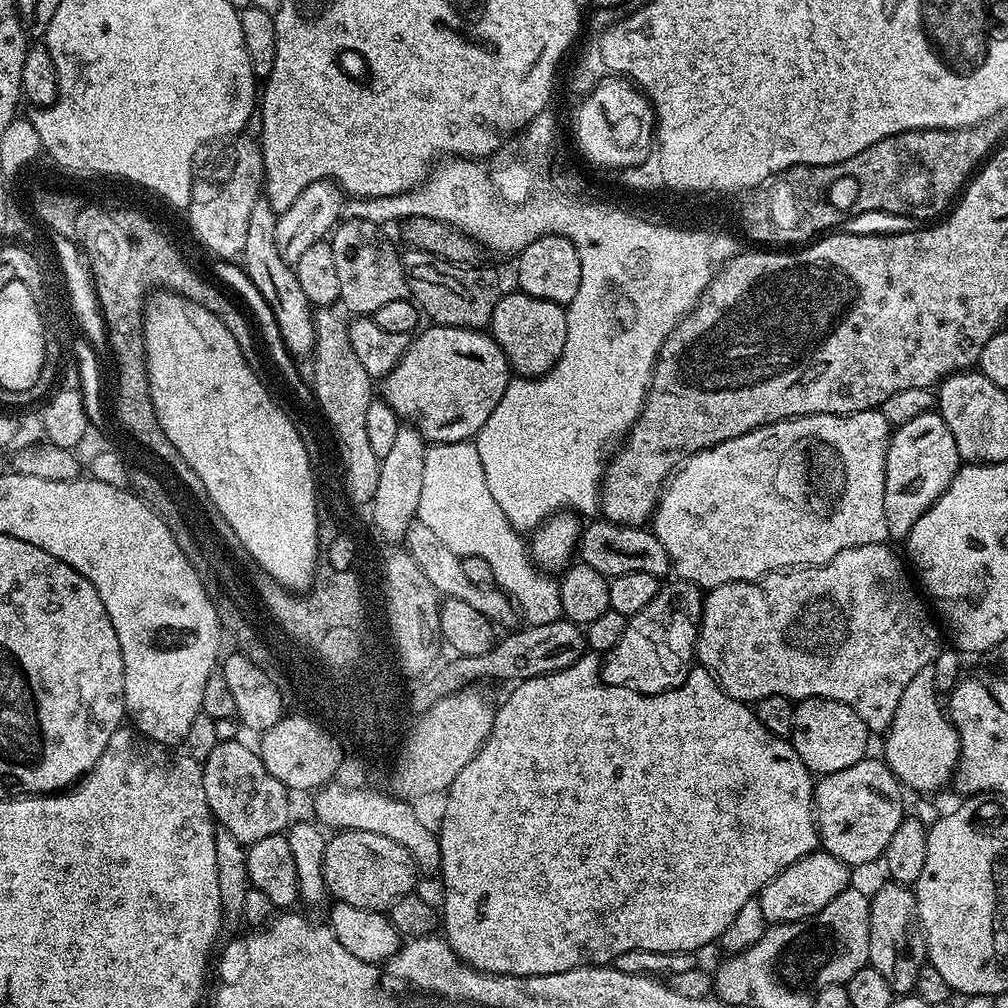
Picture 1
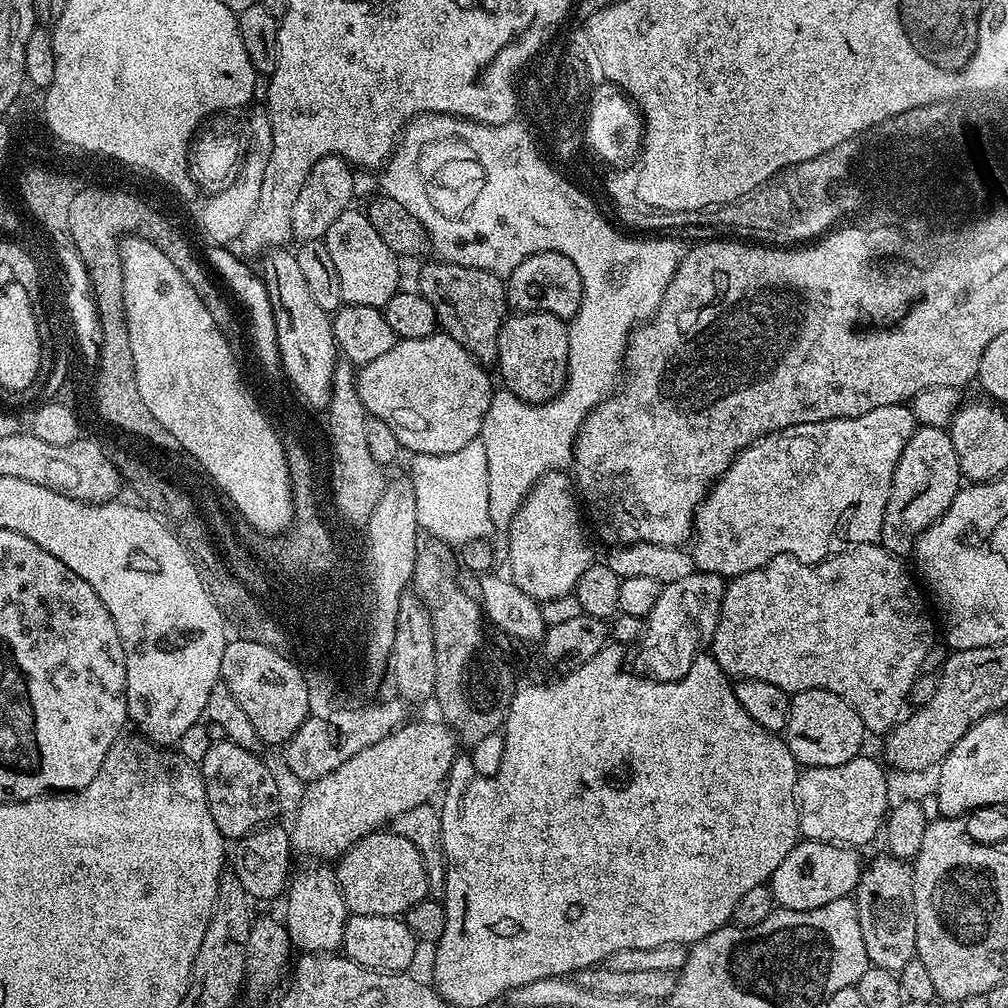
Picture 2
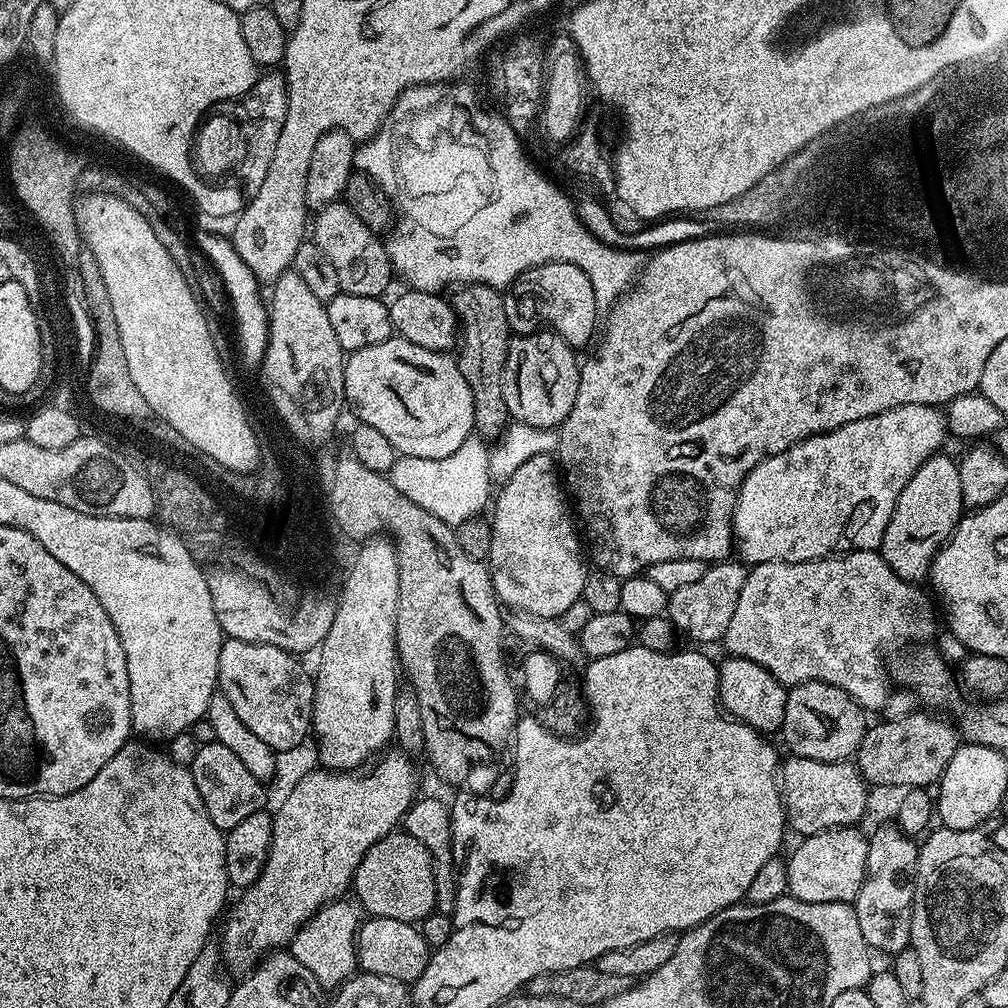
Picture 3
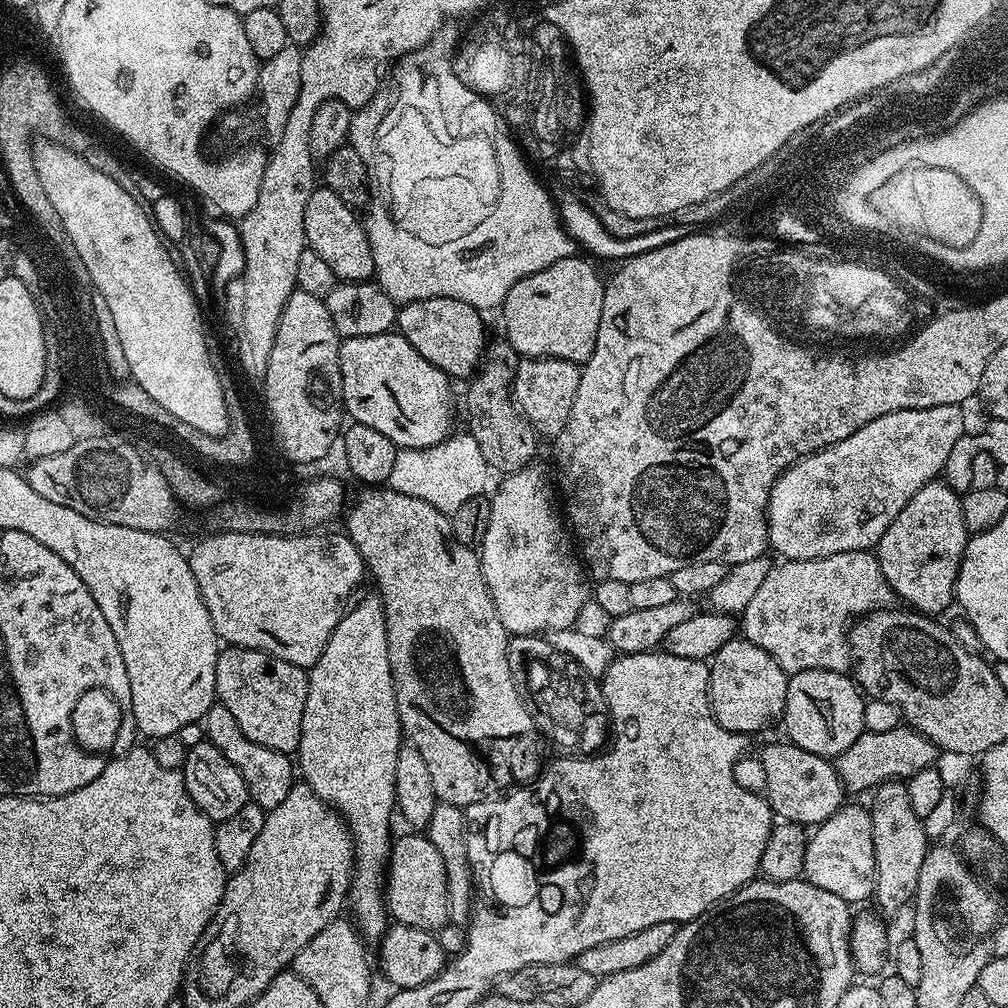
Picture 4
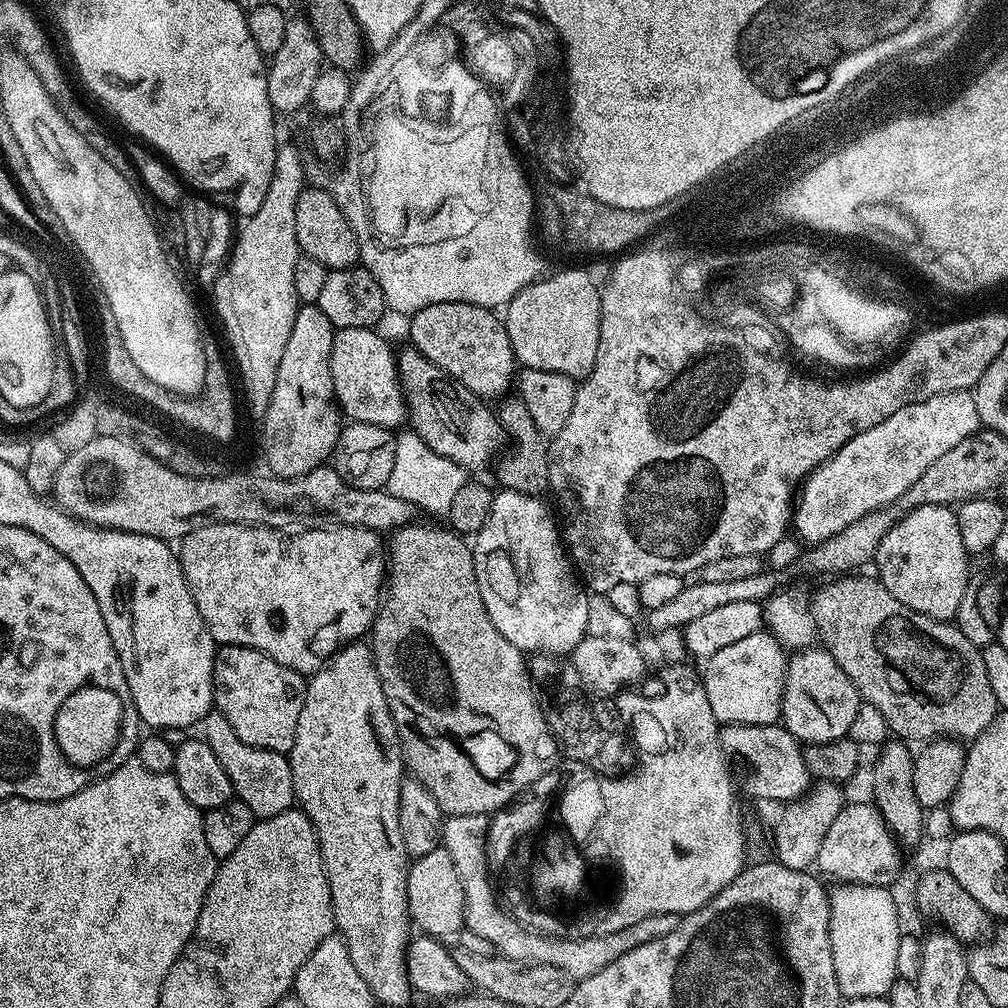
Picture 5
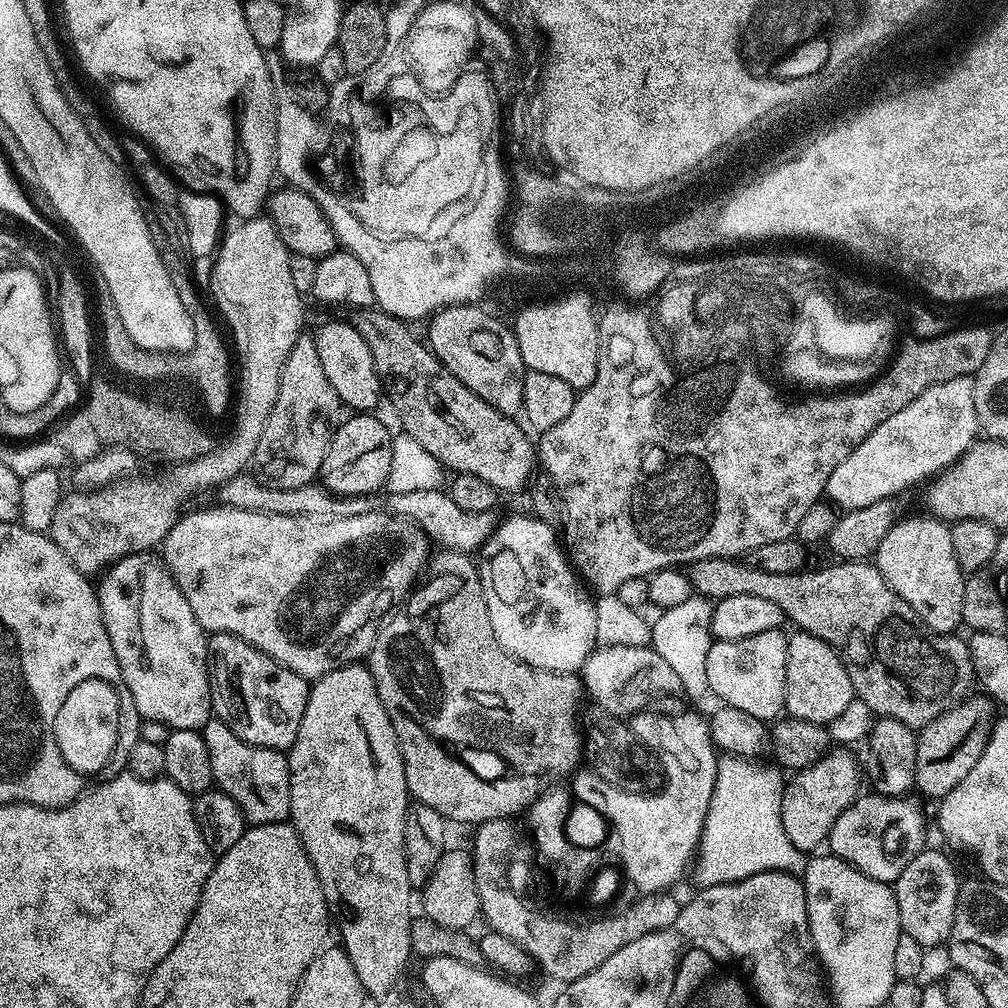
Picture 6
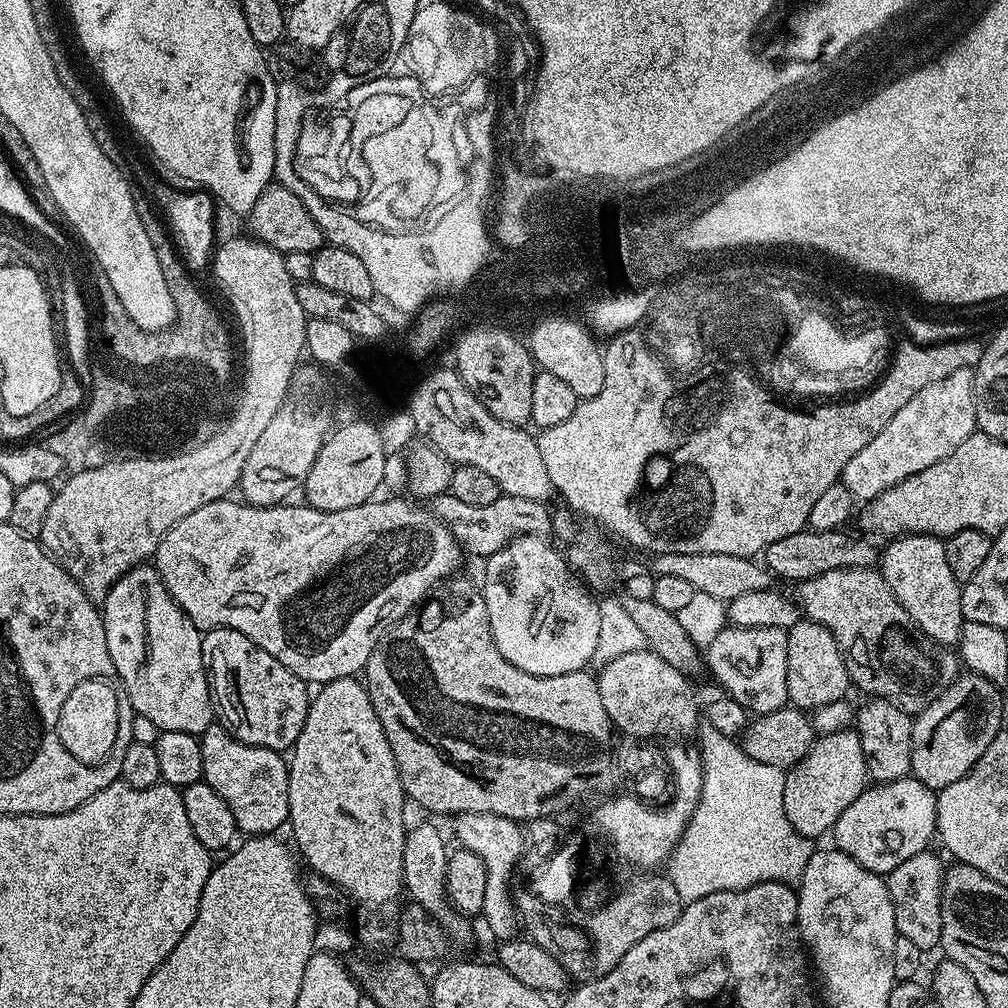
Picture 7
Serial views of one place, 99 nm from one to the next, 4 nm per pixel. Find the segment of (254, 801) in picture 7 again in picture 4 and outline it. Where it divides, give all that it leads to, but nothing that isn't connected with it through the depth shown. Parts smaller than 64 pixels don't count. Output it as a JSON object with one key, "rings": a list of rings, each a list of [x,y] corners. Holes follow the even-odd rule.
{"rings":[[[219,702],[212,703],[208,713],[204,715],[202,725],[208,741],[218,746],[218,750],[222,750],[222,754],[226,754],[230,762],[234,762],[238,774],[242,774],[251,803],[267,810],[286,799],[286,794],[290,794],[294,783],[294,760],[289,753],[270,750],[266,746],[258,746],[258,742],[250,742],[250,738],[242,734],[242,726],[234,722],[234,714],[230,714],[230,710],[226,710],[226,706]]]}

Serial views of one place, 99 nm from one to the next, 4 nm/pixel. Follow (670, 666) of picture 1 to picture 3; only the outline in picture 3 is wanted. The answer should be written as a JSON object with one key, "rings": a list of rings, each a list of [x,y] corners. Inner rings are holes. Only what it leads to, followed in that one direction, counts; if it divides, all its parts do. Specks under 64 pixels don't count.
{"rings":[[[716,562],[706,570],[706,574],[702,574],[702,578],[698,578],[698,582],[690,582],[690,586],[682,586],[682,590],[671,593],[668,598],[668,611],[666,613],[672,622],[673,629],[677,633],[685,632],[692,640],[697,640],[697,645],[708,646],[704,644],[712,644],[723,641],[726,634],[726,626],[730,626],[730,618],[734,615],[734,606],[738,606],[738,594],[742,594],[742,586],[746,582],[749,569],[743,563],[735,562]]]}

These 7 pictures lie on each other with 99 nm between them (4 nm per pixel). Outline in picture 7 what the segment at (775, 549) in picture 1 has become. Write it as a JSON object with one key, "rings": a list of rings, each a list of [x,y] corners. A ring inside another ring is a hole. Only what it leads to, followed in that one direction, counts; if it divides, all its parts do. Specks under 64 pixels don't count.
{"rings":[[[959,368],[954,370],[954,374],[949,374],[938,382],[930,382],[926,390],[918,390],[918,394],[914,394],[914,398],[910,398],[910,402],[906,402],[906,406],[902,406],[902,410],[898,410],[898,414],[894,414],[890,422],[886,422],[886,427],[871,442],[866,442],[866,446],[862,446],[862,450],[858,450],[858,454],[854,454],[850,462],[846,462],[842,483],[848,487],[850,494],[857,501],[870,501],[890,486],[926,470],[926,466],[934,466],[934,462],[958,450],[958,446],[962,446],[962,442],[966,442],[966,438],[977,431],[973,383],[973,369]]]}

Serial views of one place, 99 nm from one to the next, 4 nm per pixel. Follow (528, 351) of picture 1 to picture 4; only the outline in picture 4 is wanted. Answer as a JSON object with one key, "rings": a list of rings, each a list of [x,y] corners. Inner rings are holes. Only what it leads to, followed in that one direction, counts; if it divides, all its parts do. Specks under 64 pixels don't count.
{"rings":[[[534,356],[519,361],[514,374],[512,397],[533,430],[541,437],[554,438],[566,426],[574,398],[578,398],[581,365],[562,358]]]}

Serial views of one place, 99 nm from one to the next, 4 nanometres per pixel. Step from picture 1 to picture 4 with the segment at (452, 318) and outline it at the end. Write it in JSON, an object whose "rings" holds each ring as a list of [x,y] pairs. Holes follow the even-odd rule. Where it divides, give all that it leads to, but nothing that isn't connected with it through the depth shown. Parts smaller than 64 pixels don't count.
{"rings":[[[497,338],[485,347],[480,367],[469,381],[466,392],[466,410],[470,420],[469,435],[472,435],[491,471],[507,474],[529,467],[538,448],[538,434],[517,407],[512,397],[514,374],[520,357],[508,340]]]}

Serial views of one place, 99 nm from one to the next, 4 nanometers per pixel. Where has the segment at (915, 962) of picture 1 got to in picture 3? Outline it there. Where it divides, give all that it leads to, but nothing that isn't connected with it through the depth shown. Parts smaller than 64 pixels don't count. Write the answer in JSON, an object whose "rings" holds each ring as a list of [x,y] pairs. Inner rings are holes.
{"rings":[[[880,828],[868,836],[866,874],[856,895],[854,907],[862,938],[866,938],[868,946],[877,953],[895,954],[909,947],[919,861],[920,844],[901,828]]]}

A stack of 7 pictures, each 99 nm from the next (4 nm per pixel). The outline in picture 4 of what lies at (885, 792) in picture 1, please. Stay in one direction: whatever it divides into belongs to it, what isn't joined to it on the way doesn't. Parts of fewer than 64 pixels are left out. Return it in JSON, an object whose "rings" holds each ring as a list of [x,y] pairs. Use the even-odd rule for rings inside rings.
{"rings":[[[791,742],[783,743],[768,744],[760,752],[760,768],[764,771],[763,791],[768,804],[781,821],[801,826],[818,826],[845,803],[845,786],[829,757],[810,754]]]}

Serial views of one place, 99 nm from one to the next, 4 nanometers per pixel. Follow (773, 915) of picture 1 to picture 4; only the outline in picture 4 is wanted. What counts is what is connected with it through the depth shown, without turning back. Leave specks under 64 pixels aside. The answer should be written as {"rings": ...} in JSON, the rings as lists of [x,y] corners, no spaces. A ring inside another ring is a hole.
{"rings":[[[845,803],[809,835],[803,879],[822,890],[830,890],[830,894],[838,894],[838,898],[852,906],[875,893],[874,834],[872,813],[867,807]]]}

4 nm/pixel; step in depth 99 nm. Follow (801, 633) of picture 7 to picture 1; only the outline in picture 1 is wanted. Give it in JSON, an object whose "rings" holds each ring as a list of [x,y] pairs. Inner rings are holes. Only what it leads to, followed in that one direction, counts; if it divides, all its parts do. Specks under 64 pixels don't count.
{"rings":[[[809,696],[794,707],[790,743],[813,774],[825,776],[831,772],[846,770],[846,766],[854,766],[854,762],[869,755],[868,739],[870,733],[866,722],[862,722],[862,718],[858,718],[858,714],[854,714],[854,710],[850,710],[850,706],[842,702]]]}

